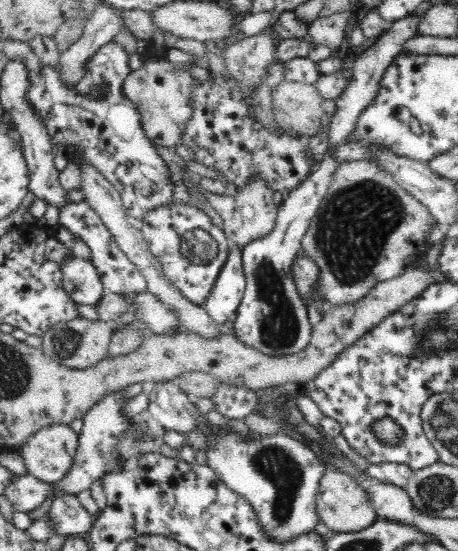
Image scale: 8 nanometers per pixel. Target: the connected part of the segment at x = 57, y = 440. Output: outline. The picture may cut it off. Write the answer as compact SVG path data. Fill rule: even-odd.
M48 425L27 437L19 446L29 475L56 484L73 467L78 450L78 435L60 425Z

